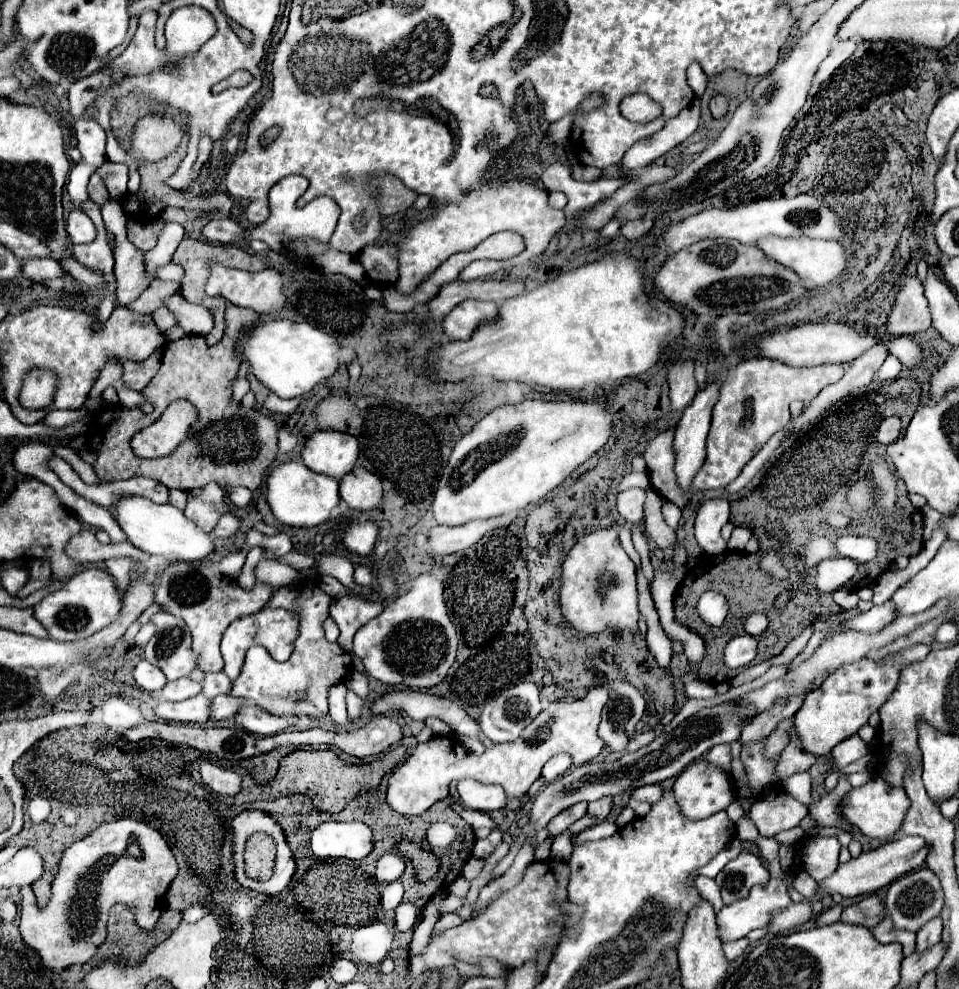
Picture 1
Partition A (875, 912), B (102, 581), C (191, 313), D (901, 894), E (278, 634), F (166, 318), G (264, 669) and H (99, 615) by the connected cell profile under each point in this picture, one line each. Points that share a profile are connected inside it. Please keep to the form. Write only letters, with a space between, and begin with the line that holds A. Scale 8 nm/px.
A
B H
C
D
E
F
G

